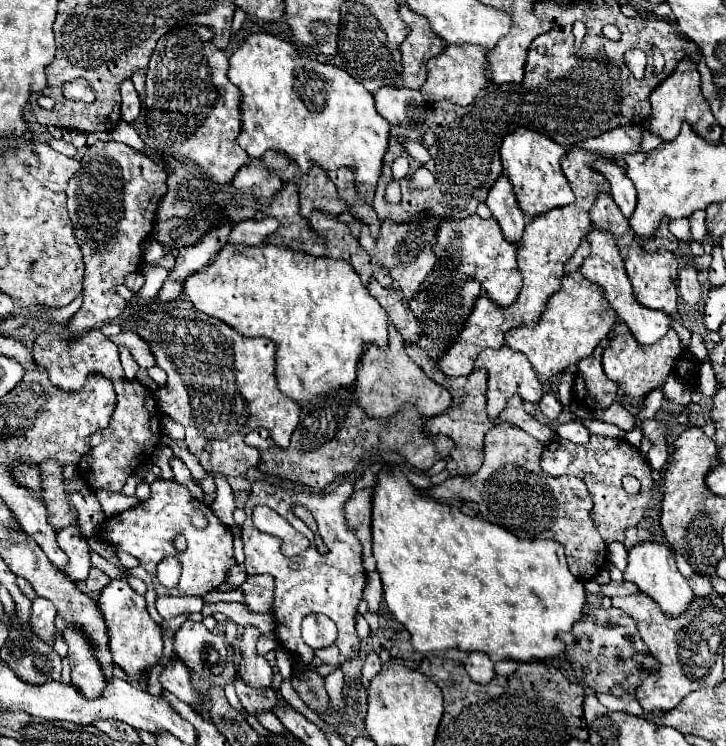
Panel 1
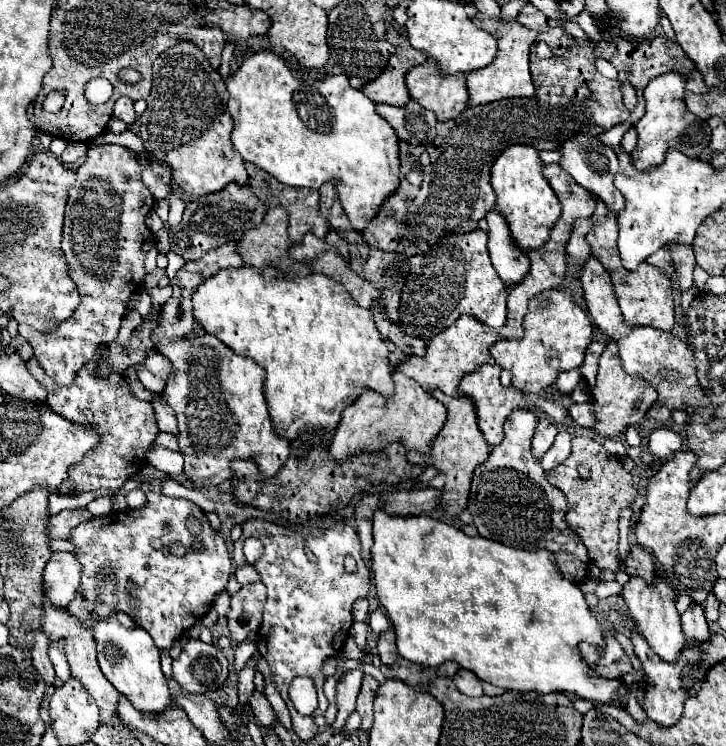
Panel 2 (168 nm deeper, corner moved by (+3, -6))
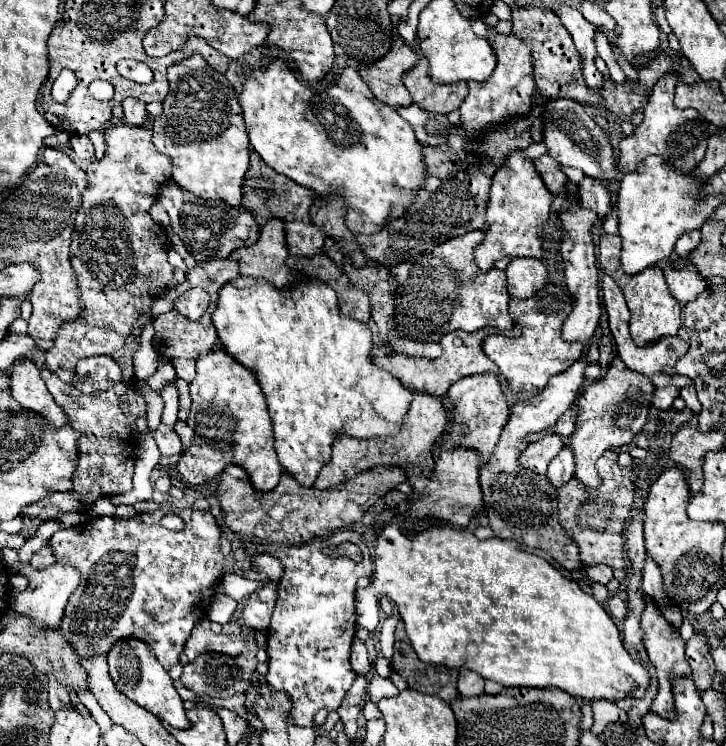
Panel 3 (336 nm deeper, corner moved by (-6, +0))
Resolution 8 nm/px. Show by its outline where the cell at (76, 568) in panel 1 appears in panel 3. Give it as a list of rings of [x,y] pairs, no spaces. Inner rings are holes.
[[[54,562],[46,570],[34,570],[28,564],[28,566],[24,566],[22,574],[28,578],[30,584],[28,584],[28,588],[24,592],[20,592],[18,596],[12,598],[10,606],[18,614],[28,614],[36,622],[36,626],[58,628],[60,626],[60,618],[64,616],[64,608],[68,604],[68,598],[72,596],[72,590],[76,590],[76,586],[80,586],[80,582],[82,582],[80,572],[74,566],[68,566],[64,562]]]

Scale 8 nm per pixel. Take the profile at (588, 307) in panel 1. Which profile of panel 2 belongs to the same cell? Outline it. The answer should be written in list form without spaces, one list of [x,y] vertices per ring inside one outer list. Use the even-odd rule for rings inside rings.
[[[545,290],[529,302],[529,310],[523,318],[523,332],[521,340],[497,341],[489,352],[501,368],[511,372],[511,384],[529,394],[539,394],[549,388],[561,372],[579,368],[593,336],[589,316],[563,290]]]

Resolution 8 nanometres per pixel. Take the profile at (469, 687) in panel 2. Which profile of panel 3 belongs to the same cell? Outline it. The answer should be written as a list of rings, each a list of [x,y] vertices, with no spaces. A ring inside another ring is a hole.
[[[460,670],[458,692],[462,696],[480,696],[480,694],[484,694],[484,678],[480,678],[480,674],[476,674],[476,672]]]

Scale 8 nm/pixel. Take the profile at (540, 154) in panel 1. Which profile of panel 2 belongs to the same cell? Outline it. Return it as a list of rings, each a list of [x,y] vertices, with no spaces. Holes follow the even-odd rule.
[[[523,144],[505,148],[491,168],[491,188],[497,196],[497,212],[507,220],[511,238],[521,250],[541,248],[549,238],[551,224],[555,224],[561,214],[561,204],[555,200],[555,192],[551,192],[547,180],[543,180],[541,168],[543,162],[539,158],[539,152]]]

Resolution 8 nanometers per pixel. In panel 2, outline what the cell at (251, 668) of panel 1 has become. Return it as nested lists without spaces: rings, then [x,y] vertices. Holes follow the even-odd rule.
[[[255,690],[255,692],[253,692],[253,696],[251,696],[251,702],[249,702],[249,704],[251,704],[251,708],[253,708],[255,720],[257,720],[261,726],[265,726],[265,728],[273,730],[277,716],[275,716],[275,712],[273,712],[271,704],[267,702],[267,698]]]

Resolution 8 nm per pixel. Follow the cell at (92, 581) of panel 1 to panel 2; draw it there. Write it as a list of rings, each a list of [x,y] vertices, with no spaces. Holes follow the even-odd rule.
[[[147,494],[147,504],[139,510],[123,510],[123,512],[113,512],[109,516],[101,518],[91,518],[83,524],[79,524],[75,530],[69,534],[69,542],[75,546],[75,558],[81,562],[81,584],[79,592],[75,594],[75,600],[67,606],[71,616],[79,618],[83,622],[83,628],[93,630],[93,626],[107,618],[113,616],[115,612],[125,612],[131,616],[131,620],[141,626],[143,630],[149,632],[153,638],[155,646],[159,652],[169,652],[173,646],[175,638],[181,638],[185,632],[189,632],[213,606],[213,600],[219,592],[227,588],[229,576],[233,574],[233,564],[229,558],[227,542],[221,532],[215,532],[205,514],[197,504],[185,498],[169,498],[165,494]],[[187,518],[197,518],[201,524],[201,534],[193,536],[187,530]],[[153,540],[161,542],[161,550],[153,548]],[[179,542],[185,546],[185,556],[175,556],[169,550],[169,544]],[[201,542],[205,546],[203,552],[193,552],[191,544]]]

